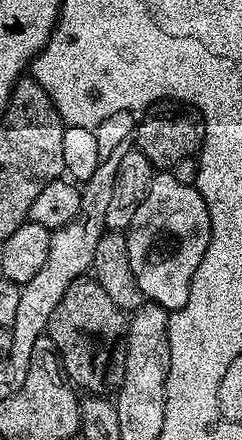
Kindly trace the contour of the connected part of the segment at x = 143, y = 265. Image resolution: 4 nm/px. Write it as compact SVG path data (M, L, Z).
M161 170L156 173L143 198L135 210L126 235L127 253L130 258L131 271L135 276L138 289L146 301L158 304L166 310L176 310L187 302L189 287L199 262L211 242L211 218L203 198L194 185L184 185L173 177L172 171Z

